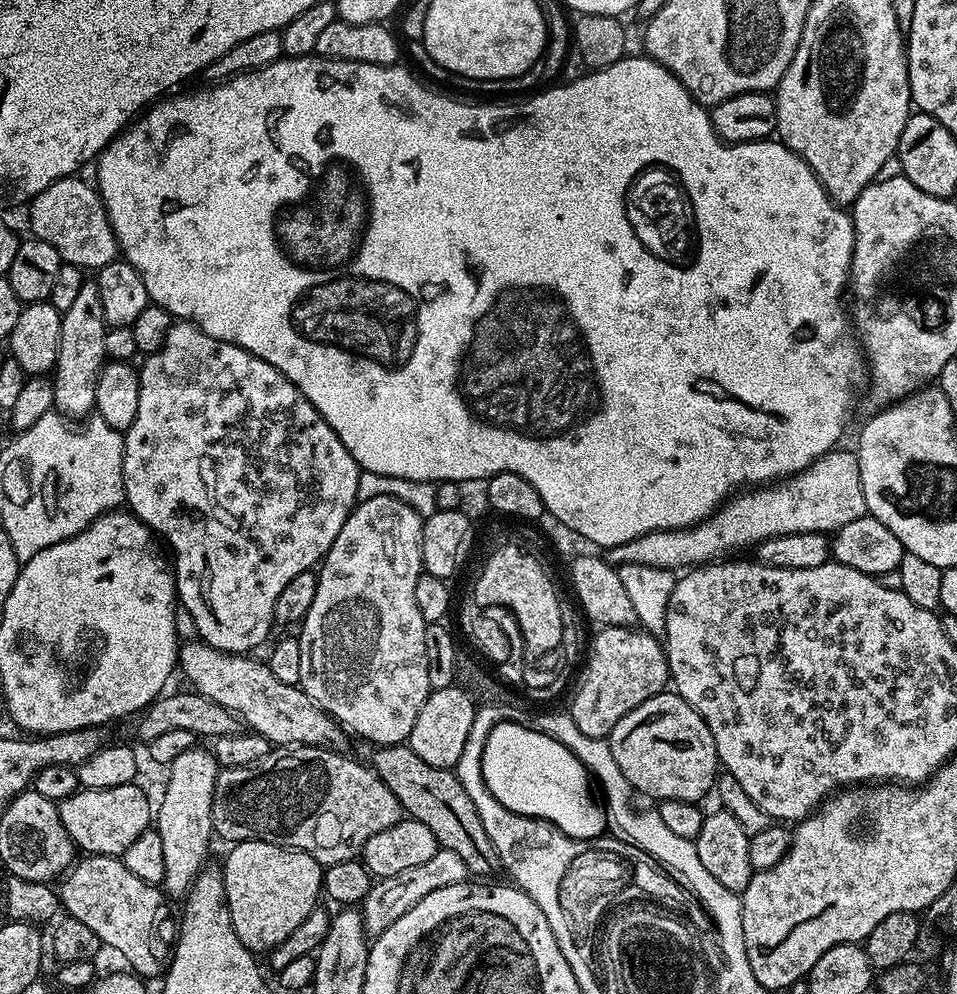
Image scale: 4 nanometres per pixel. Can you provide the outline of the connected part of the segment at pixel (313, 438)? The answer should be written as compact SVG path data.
M191 322L173 323L170 334L166 334L166 342L158 349L157 352L147 353L143 357L144 365L139 365L140 389L138 390L138 414L134 417L134 426L130 426L128 431L123 433L124 438L124 461L122 462L122 474L124 475L124 499L127 507L133 516L152 529L153 533L165 545L166 543L172 547L170 551L171 559L174 561L174 575L176 578L176 594L179 603L182 605L183 611L187 612L191 627L196 628L196 632L201 641L209 644L211 648L216 648L219 652L229 654L248 654L256 648L268 636L268 631L274 628L274 602L278 602L278 594L282 594L282 589L286 587L286 582L291 582L297 574L315 569L317 565L324 559L324 555L330 550L330 546L334 546L334 538L338 538L338 530L342 530L342 526L346 522L346 518L352 512L358 503L358 482L361 474L361 467L357 464L356 459L350 454L350 450L346 450L346 446L342 446L342 442L338 438L338 434L334 434L334 430L324 421L322 414L318 414L318 410L314 410L312 403L307 400L303 394L294 386L294 382L290 382L278 370L274 370L274 366L270 366L270 362L262 362L262 358L258 358L254 354L250 354L246 350L242 350L237 344L230 342L222 342L218 338L210 338L210 334L203 332L197 324Z

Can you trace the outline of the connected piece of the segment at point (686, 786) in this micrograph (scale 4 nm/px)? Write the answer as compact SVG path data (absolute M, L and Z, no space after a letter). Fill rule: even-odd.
M675 691L659 692L654 698L642 702L642 706L630 710L630 714L626 714L626 718L622 718L618 726L614 726L606 739L614 754L614 762L618 762L618 770L626 774L637 792L642 792L657 802L681 800L694 804L703 801L703 796L713 791L718 777L714 738L702 717L681 696L677 696Z

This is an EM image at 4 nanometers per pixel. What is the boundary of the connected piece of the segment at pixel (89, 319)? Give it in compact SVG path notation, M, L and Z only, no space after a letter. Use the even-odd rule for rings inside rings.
M85 282L82 290L78 290L70 310L61 315L60 321L62 334L54 369L54 408L62 416L84 418L95 409L94 390L98 386L98 374L106 363L106 325L102 314L100 287L94 282Z

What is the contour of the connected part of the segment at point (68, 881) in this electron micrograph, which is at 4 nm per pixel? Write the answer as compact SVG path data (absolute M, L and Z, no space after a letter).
M88 854L77 859L64 873L58 891L61 909L71 919L90 926L98 934L101 945L105 949L113 948L135 975L163 977L166 949L178 931L178 920L174 912L172 916L169 897L157 885L142 882L142 878L130 874L123 859Z

